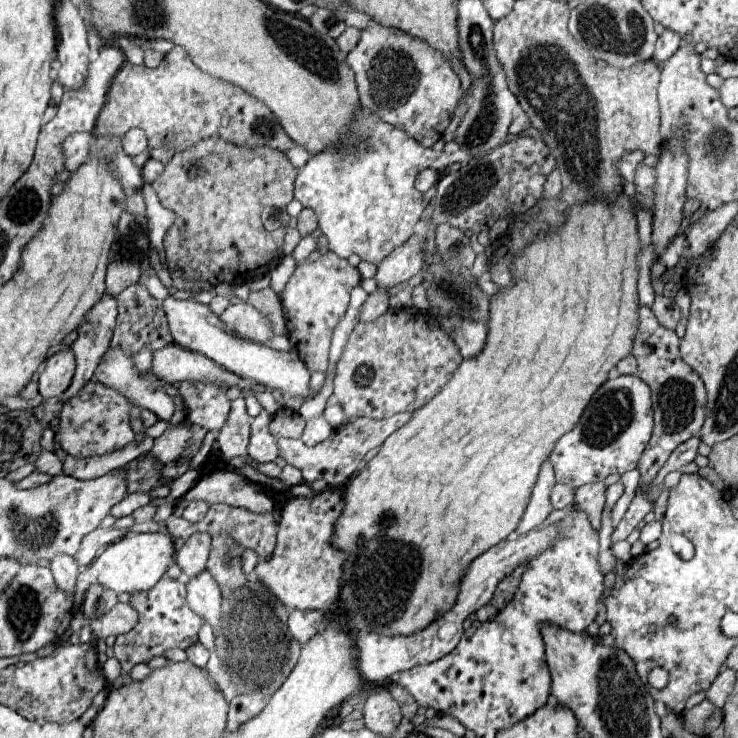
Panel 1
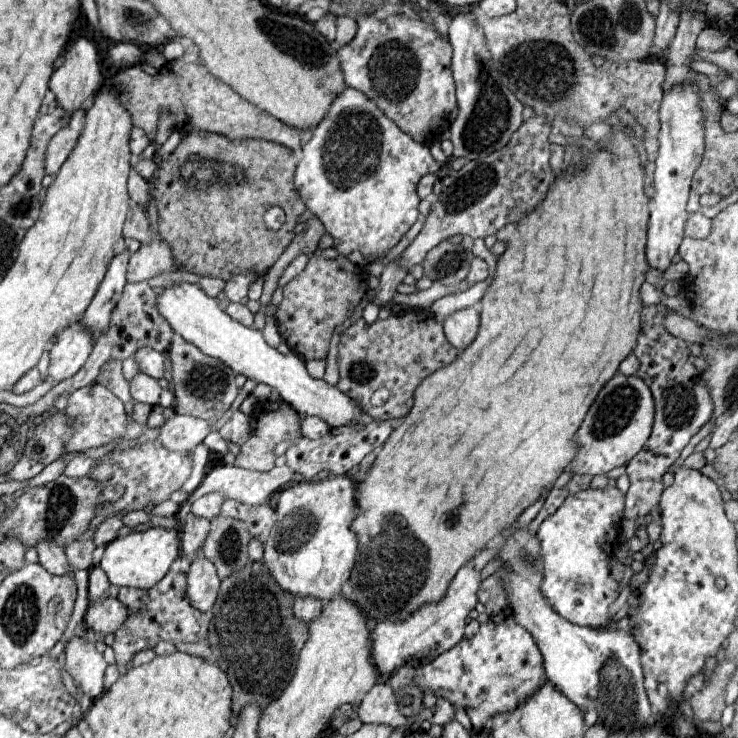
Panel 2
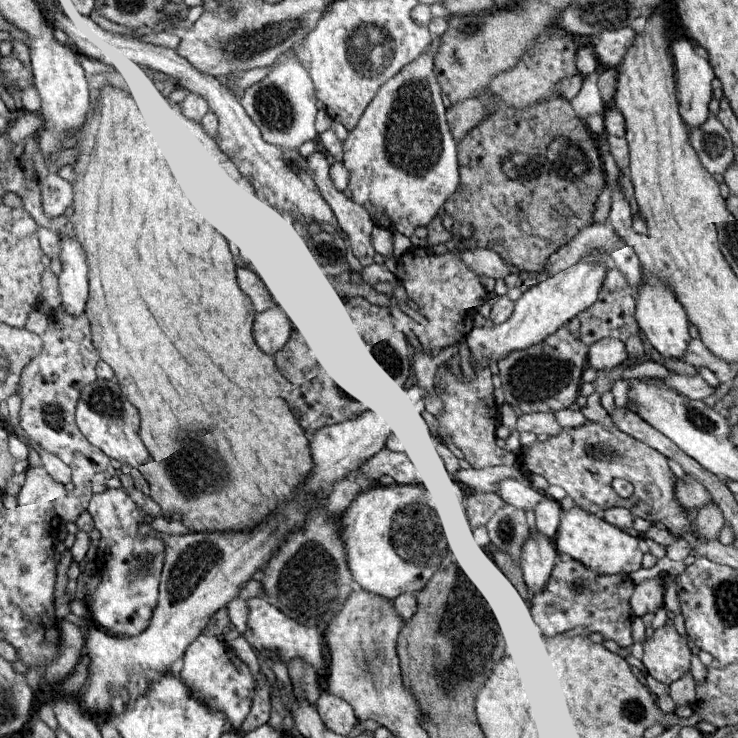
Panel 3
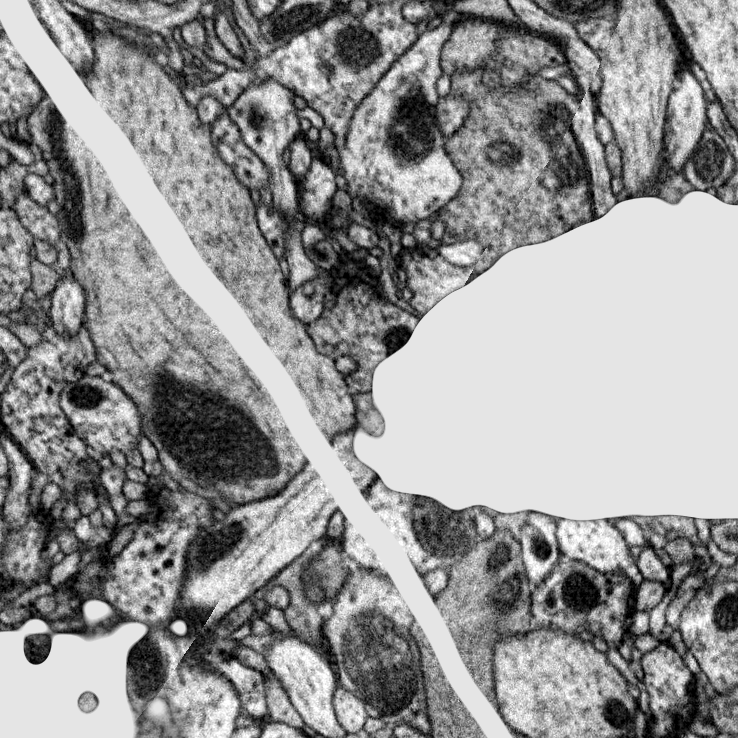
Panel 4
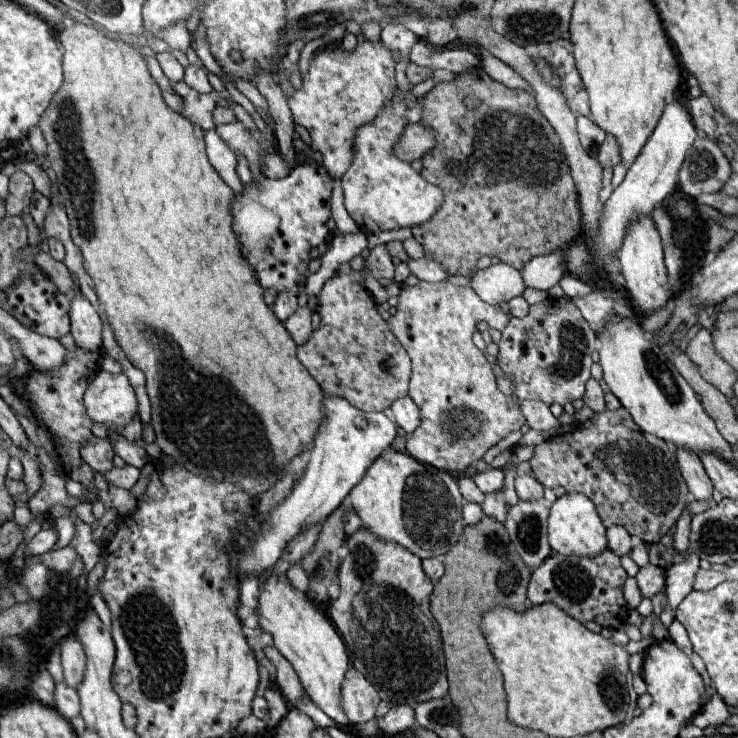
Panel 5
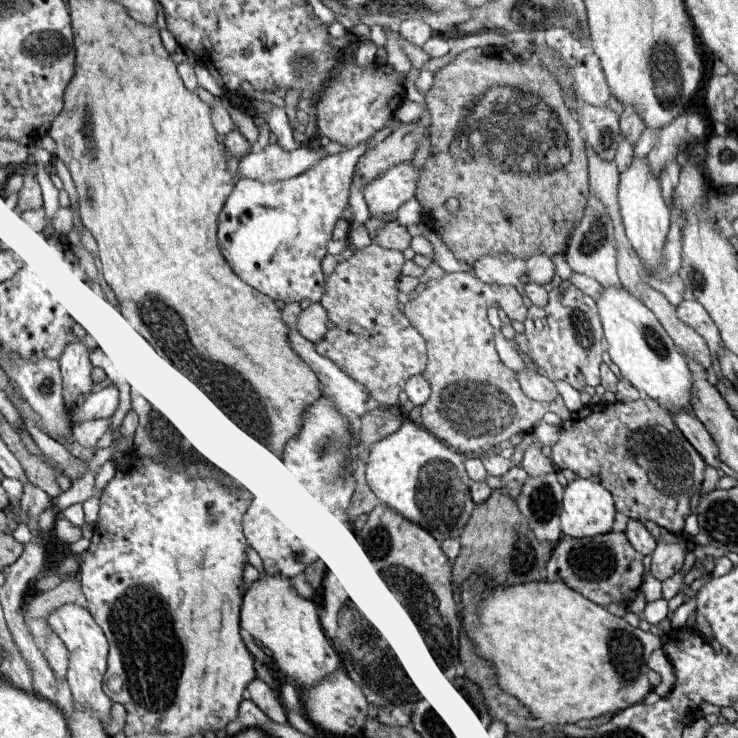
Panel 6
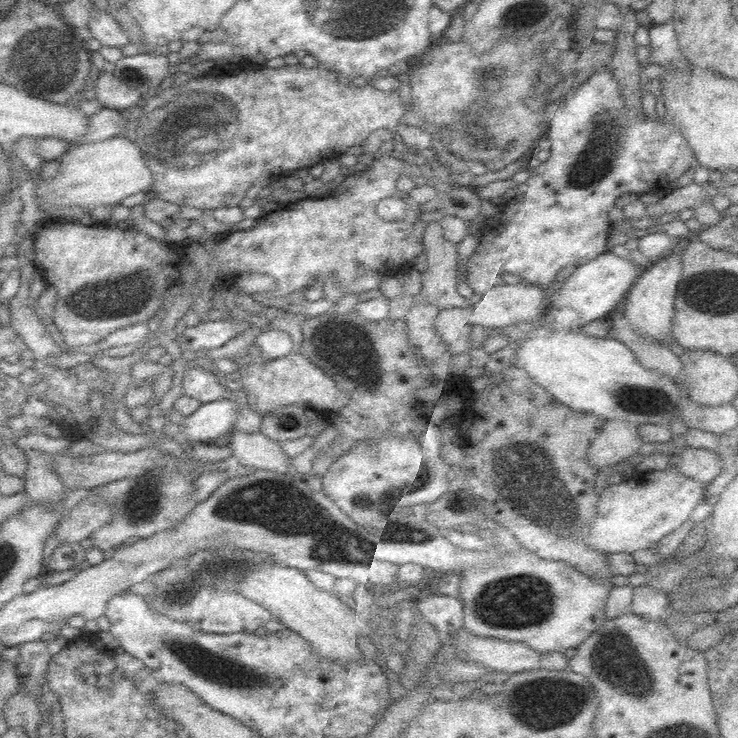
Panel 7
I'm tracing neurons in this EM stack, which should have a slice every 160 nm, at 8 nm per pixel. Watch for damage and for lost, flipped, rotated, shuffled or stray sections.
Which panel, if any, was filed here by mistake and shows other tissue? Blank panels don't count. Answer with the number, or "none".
7

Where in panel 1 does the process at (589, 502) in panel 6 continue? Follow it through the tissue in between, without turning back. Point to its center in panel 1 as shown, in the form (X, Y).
(135, 564)

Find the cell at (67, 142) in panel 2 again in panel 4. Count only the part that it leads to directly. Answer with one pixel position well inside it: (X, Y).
(711, 165)

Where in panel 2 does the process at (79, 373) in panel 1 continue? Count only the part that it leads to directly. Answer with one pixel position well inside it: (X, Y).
(97, 319)

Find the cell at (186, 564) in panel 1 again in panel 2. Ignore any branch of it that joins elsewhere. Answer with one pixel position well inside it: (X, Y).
(197, 530)

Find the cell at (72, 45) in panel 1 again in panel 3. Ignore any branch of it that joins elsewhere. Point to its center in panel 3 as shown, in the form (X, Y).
(694, 91)

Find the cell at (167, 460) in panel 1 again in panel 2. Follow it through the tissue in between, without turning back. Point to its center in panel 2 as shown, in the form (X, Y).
(181, 434)

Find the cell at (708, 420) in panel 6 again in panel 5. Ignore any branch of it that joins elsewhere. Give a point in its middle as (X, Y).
(734, 486)

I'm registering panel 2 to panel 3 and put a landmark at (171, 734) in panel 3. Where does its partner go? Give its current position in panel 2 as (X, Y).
(542, 721)

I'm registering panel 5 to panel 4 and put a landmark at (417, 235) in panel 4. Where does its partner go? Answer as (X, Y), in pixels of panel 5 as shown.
(399, 253)

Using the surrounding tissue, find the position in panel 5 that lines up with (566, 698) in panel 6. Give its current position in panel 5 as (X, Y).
(554, 709)

